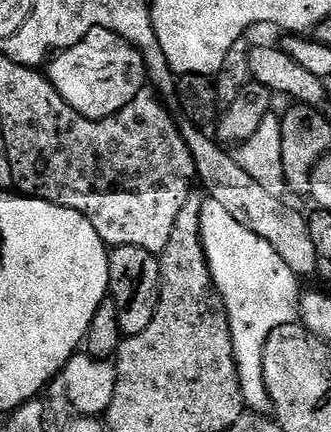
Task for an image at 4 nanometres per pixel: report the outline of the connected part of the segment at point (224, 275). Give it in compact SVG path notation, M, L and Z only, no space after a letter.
M203 199L200 235L214 289L222 297L230 323L243 405L255 413L265 413L270 408L270 395L264 386L264 346L272 330L298 320L299 277L294 275L288 262L284 262L284 258L264 242L264 238L240 226L240 222L220 206L220 202Z

